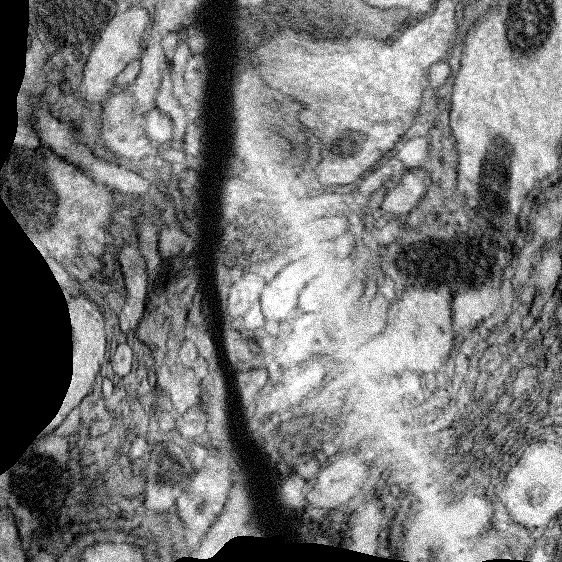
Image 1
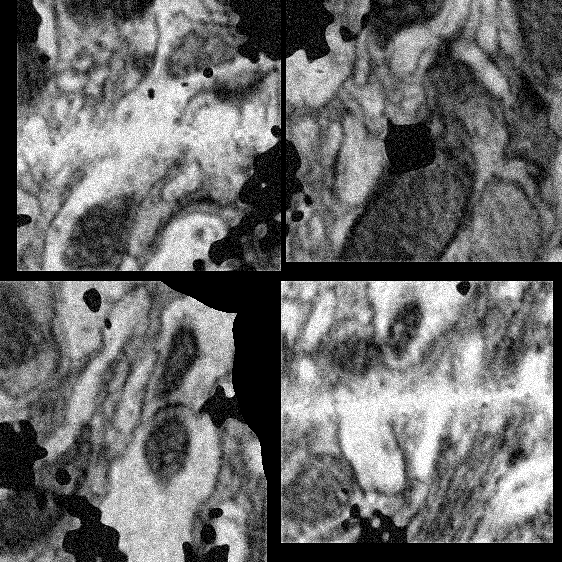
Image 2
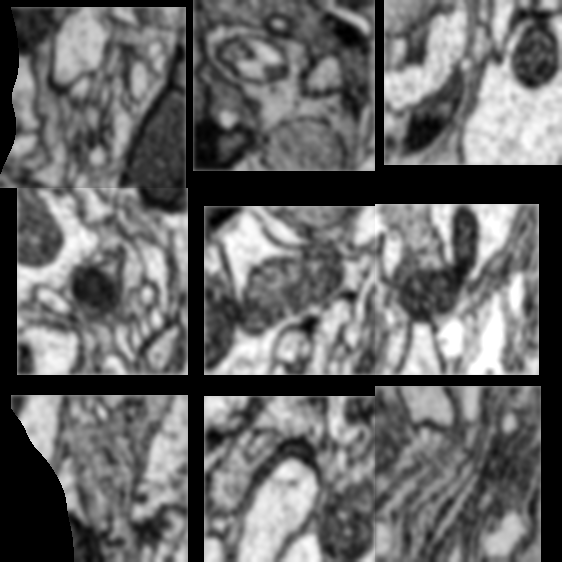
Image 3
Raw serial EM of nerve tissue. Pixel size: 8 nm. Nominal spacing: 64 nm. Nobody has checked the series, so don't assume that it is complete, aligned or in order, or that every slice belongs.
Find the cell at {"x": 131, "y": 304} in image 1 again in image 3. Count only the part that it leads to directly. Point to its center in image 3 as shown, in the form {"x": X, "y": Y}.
{"x": 121, "y": 337}

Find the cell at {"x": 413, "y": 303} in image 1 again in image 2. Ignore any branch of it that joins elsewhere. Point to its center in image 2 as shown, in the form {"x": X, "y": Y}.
{"x": 370, "y": 445}

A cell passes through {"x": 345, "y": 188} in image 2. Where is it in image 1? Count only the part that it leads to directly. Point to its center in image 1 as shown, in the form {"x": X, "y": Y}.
{"x": 165, "y": 104}

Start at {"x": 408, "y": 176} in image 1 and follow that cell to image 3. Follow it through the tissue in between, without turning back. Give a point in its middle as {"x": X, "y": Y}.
{"x": 392, "y": 252}

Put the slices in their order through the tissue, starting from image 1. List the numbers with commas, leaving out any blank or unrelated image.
1, 3, 2

